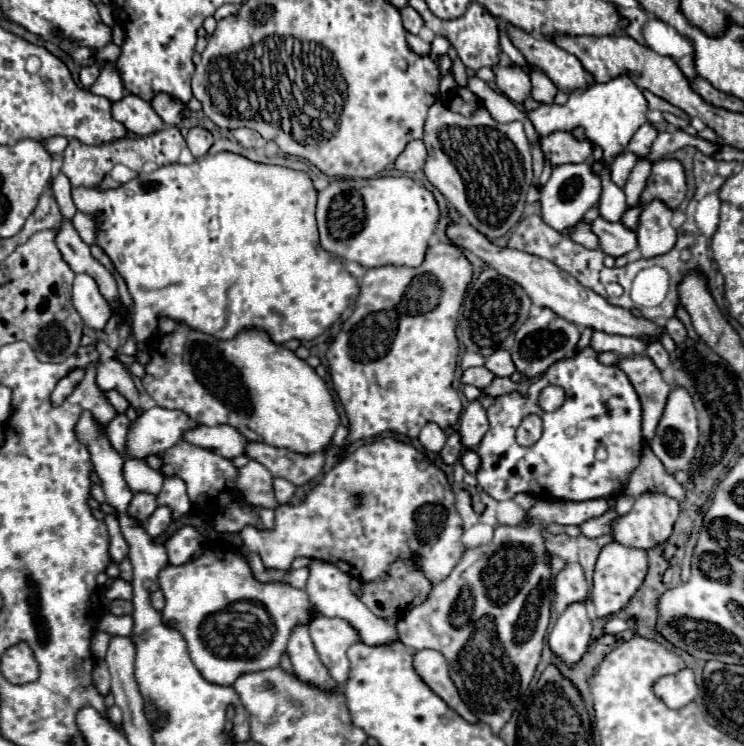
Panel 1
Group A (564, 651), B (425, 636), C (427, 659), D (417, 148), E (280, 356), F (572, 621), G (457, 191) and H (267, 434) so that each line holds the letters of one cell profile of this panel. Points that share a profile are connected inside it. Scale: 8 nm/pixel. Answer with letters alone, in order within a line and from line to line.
A F
B
C
D
E H
G

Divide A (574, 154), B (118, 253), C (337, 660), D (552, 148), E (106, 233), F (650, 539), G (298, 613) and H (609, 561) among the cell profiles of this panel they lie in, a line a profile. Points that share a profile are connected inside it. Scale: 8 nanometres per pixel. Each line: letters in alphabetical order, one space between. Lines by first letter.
A D
B E
C
F
G
H

